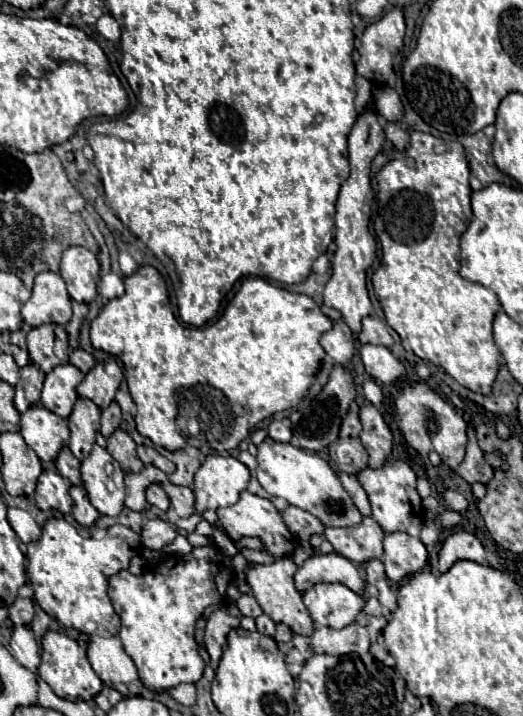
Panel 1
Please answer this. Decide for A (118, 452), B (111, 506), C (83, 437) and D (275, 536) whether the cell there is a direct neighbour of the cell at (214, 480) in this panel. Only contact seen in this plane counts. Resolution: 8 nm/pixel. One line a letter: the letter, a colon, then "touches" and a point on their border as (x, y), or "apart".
A: apart
B: apart
C: apart
D: touches (231, 504)

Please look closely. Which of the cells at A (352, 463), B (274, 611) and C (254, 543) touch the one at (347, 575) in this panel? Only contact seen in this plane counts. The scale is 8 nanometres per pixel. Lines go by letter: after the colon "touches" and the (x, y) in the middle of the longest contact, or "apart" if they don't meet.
A: apart
B: touches (294, 582)
C: apart

